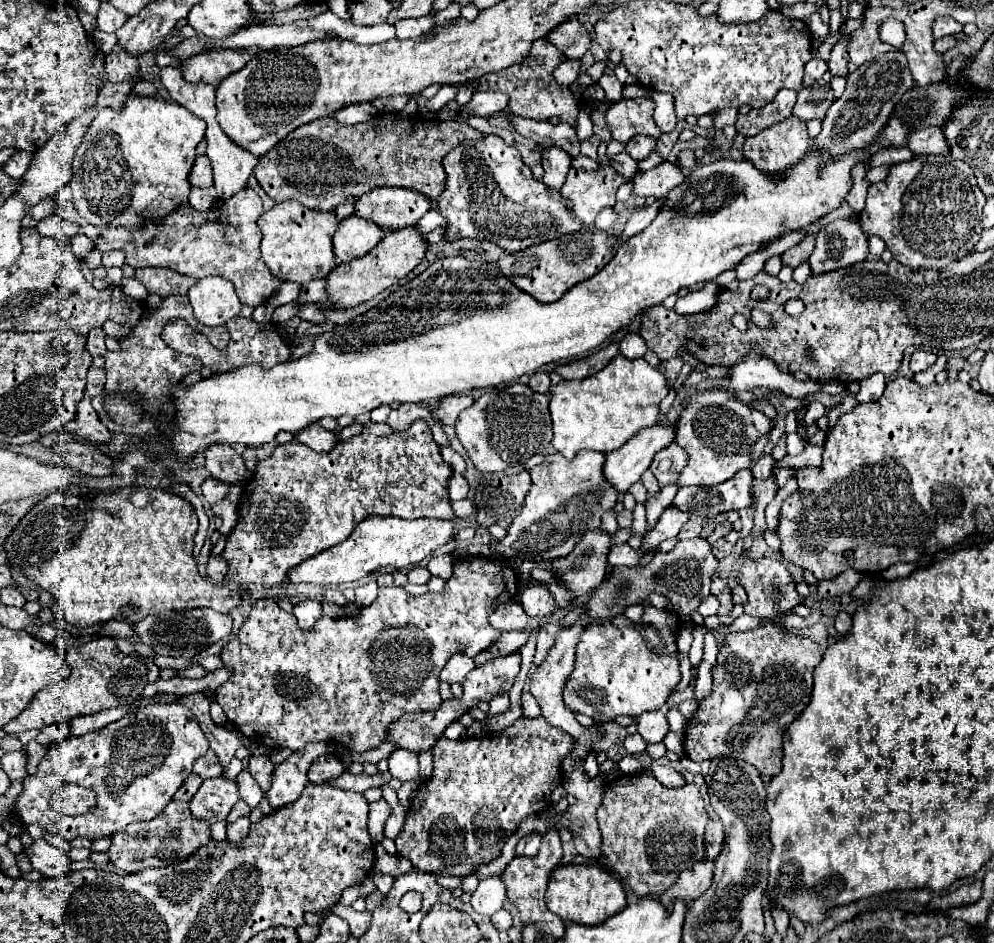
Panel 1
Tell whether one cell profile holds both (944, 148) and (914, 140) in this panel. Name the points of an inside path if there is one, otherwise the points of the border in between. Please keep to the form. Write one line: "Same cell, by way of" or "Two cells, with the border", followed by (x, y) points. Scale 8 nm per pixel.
Same cell, by way of (943, 148)

